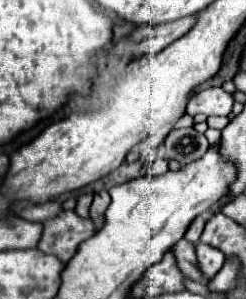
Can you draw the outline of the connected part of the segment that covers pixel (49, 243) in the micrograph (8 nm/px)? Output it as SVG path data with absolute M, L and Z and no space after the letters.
M60 211L56 217L42 223L44 231L38 241L38 249L48 255L56 255L62 263L68 263L82 241L96 233L96 225L90 217L80 217L76 211Z

